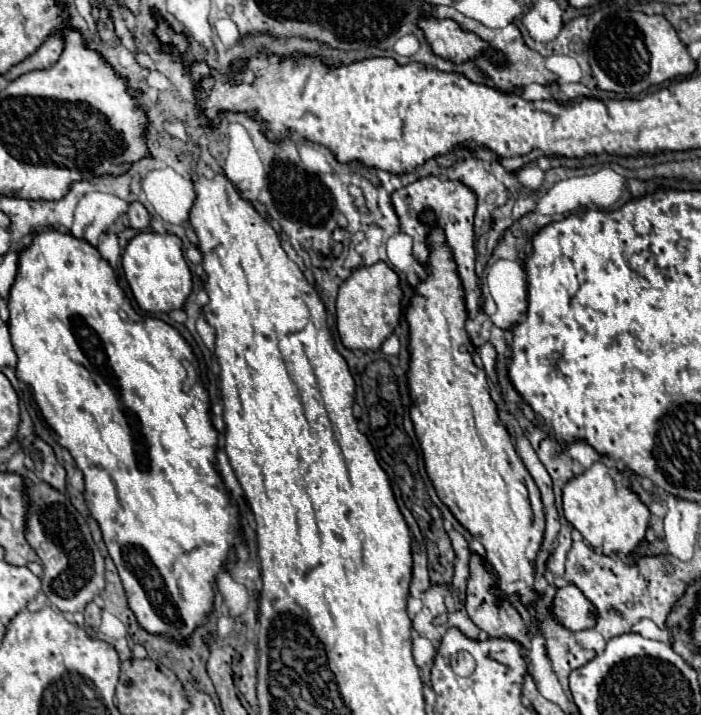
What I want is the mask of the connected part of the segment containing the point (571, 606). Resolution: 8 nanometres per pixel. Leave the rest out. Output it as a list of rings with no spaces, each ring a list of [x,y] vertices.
[[[574,584],[558,588],[552,600],[552,614],[558,624],[574,632],[594,626],[594,606],[586,602],[586,596]]]

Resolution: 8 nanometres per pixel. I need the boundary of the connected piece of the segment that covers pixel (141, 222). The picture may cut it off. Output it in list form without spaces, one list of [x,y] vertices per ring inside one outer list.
[[[132,202],[128,210],[128,222],[136,230],[146,230],[150,226],[150,214],[140,202]]]

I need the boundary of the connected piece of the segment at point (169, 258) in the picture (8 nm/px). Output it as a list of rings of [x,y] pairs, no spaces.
[[[136,234],[122,254],[122,268],[130,290],[144,312],[158,314],[184,308],[184,302],[192,292],[192,274],[182,256],[182,240],[174,234]]]

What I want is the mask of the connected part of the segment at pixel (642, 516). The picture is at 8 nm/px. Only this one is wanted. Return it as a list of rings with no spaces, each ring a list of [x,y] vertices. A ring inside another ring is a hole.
[[[594,462],[592,468],[568,480],[562,488],[562,508],[566,520],[576,530],[580,530],[580,534],[592,548],[600,546],[604,554],[630,554],[646,536],[650,512],[646,504],[638,498],[638,494],[622,482],[624,474],[618,468]]]

